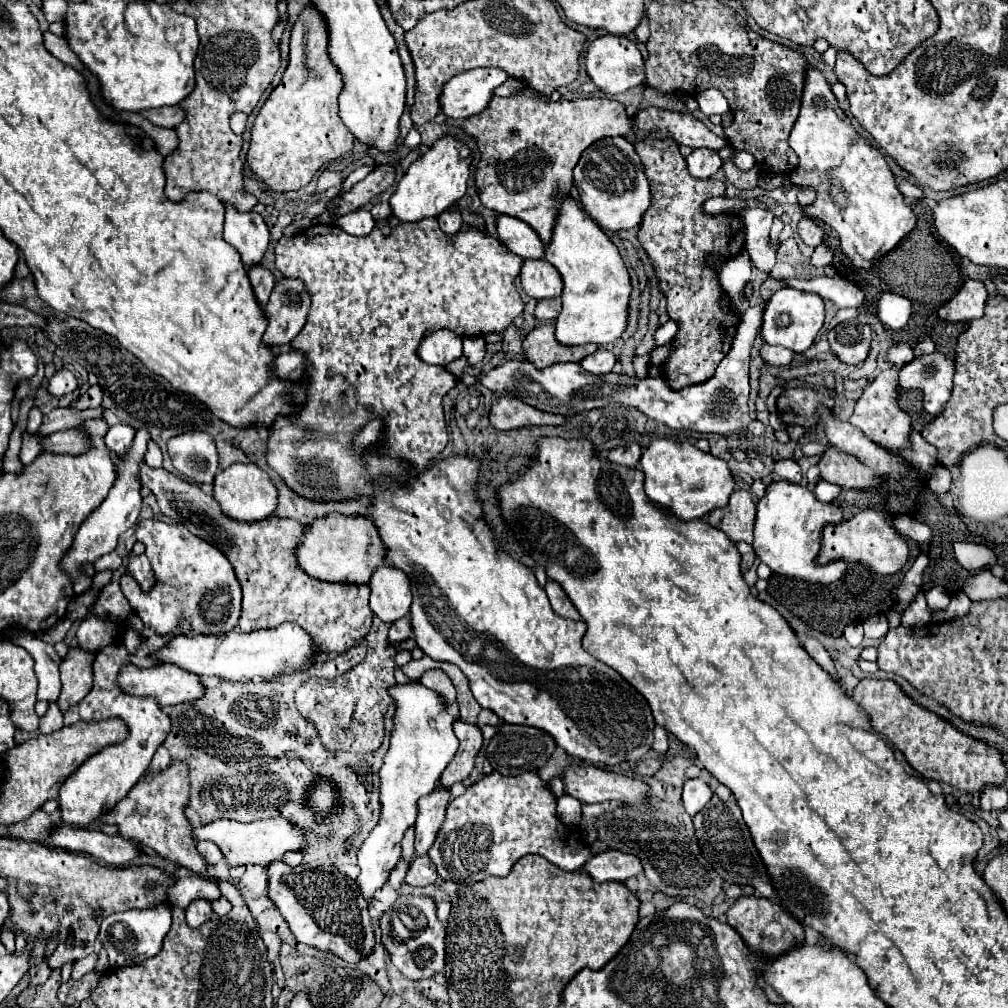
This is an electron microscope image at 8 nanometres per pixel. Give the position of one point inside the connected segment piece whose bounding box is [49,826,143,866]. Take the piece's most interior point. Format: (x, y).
(114, 850)

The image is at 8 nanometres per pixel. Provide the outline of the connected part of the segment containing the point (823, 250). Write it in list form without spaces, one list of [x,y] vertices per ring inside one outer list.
[[[825,244],[817,246],[815,252],[813,252],[813,256],[811,256],[811,264],[817,266],[817,268],[831,264],[831,260],[833,260],[833,254],[831,254],[831,250],[829,250]]]

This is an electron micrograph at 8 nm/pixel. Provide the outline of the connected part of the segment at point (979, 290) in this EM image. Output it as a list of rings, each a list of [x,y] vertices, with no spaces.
[[[967,280],[963,288],[939,308],[939,318],[947,322],[969,322],[983,316],[987,290],[979,280]]]

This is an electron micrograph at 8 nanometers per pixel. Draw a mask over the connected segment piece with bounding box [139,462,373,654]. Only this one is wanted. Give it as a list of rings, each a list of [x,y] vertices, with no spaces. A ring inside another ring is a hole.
[[[143,462],[139,476],[141,476],[141,484],[147,486],[155,494],[157,504],[167,518],[183,524],[191,534],[217,546],[229,558],[229,562],[233,564],[235,574],[241,582],[241,590],[243,590],[243,610],[241,610],[241,618],[239,618],[239,628],[243,632],[253,632],[255,628],[273,628],[283,622],[297,622],[313,636],[313,640],[321,648],[321,652],[327,652],[327,654],[343,654],[355,646],[357,638],[367,636],[367,632],[371,630],[371,622],[373,622],[373,612],[369,608],[369,588],[353,586],[353,584],[321,582],[321,580],[305,574],[297,566],[295,552],[293,552],[297,548],[297,542],[303,532],[303,526],[297,520],[269,516],[265,520],[255,520],[255,522],[237,522],[237,520],[225,516],[221,512],[221,506],[217,506],[217,500],[213,496],[207,496],[197,484],[189,484],[183,478],[179,478],[163,468],[155,470]]]

